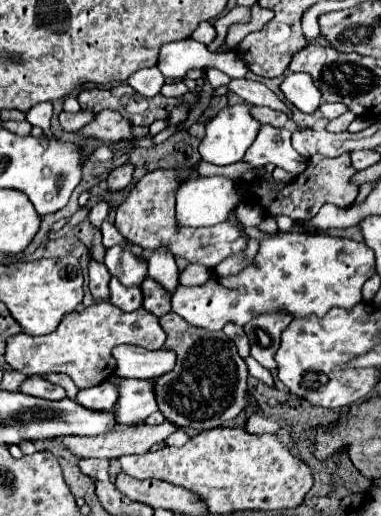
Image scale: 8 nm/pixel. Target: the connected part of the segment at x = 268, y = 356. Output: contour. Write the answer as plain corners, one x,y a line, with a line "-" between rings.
270,313
252,319
244,331
250,339
252,357
264,365
266,369
276,369
276,351
280,347
280,335
290,325
292,317
284,317
284,313

